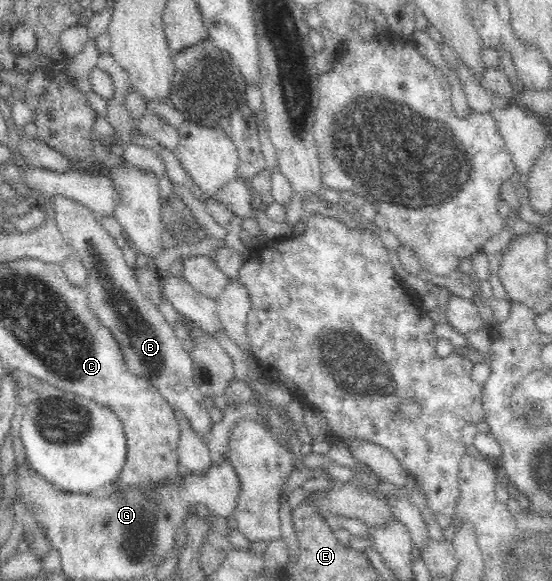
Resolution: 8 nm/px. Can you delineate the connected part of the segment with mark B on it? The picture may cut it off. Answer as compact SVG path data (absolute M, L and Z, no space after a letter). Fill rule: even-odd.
M61 195L54 196L53 202L62 242L66 242L70 252L80 259L86 269L88 277L83 287L88 304L98 321L115 337L128 372L136 378L147 379L175 413L188 416L192 428L203 436L210 431L211 423L209 412L200 407L204 395L194 383L190 355L182 350L171 325L157 305L140 292L133 271L124 260L123 249L117 247L115 239L102 229L86 206Z

